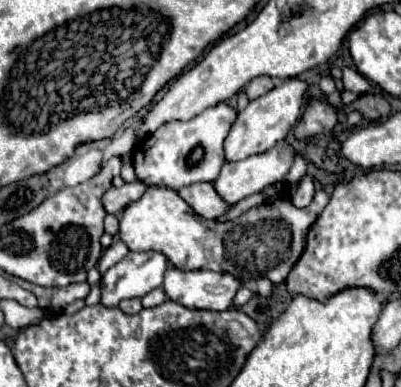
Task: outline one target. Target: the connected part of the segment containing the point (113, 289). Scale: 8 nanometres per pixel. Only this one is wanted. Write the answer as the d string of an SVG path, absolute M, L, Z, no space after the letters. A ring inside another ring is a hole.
M128 252L124 260L120 260L116 266L112 266L104 278L102 278L102 304L104 306L118 306L124 298L142 298L150 290L162 286L164 270L168 268L168 258L160 252Z

